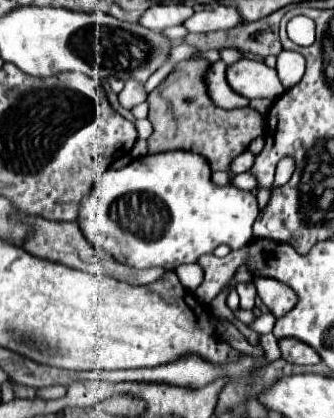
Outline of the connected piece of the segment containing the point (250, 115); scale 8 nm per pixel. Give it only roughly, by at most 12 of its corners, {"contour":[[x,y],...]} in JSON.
{"contour":[[181,61],[149,97],[149,153],[191,151],[211,171],[265,133],[215,107],[207,61]]}

